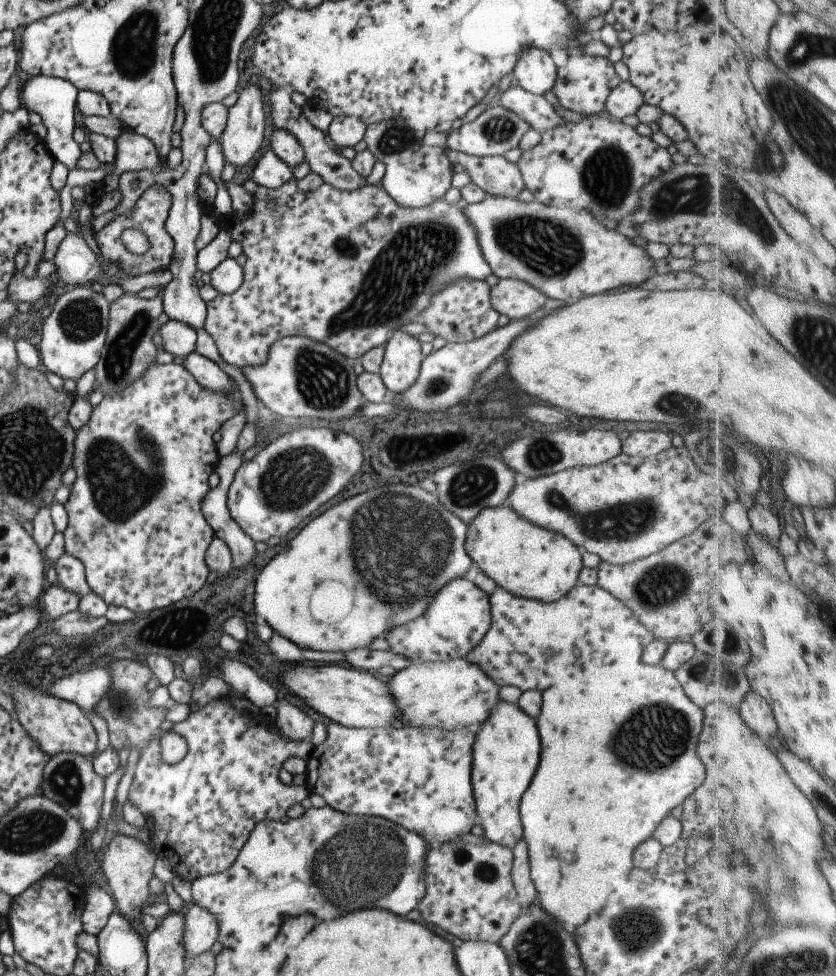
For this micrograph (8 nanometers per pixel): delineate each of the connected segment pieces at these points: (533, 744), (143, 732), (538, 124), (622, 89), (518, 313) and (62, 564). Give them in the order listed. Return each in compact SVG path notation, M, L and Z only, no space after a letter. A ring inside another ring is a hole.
M500 699L493 706L493 711L490 711L481 727L476 730L473 742L471 777L478 824L482 825L488 840L511 849L523 838L519 804L540 762L540 736L536 730L536 722L521 709L519 703L514 704Z
M132 659L114 660L108 664L108 674L111 674L111 687L95 704L94 711L108 726L110 745L114 748L140 748L144 749L154 738L159 738L163 733L160 726L166 720L165 707L150 705L150 696L153 692L146 688L146 684L154 677L152 671L140 661Z
M510 85L505 92L502 92L498 105L518 113L540 134L558 125L566 124L546 98L524 90L520 86Z
M621 81L610 91L605 102L605 113L612 119L621 120L637 114L644 103L643 94L638 88L630 81Z
M501 278L491 287L491 305L500 313L508 316L509 320L520 320L530 316L533 312L539 313L543 311L544 303L548 299L547 296L539 291L537 288L534 288L531 284L524 282L520 279L515 278Z
M64 553L54 561L54 568L58 583L63 589L79 594L80 598L91 591L85 577L84 565L78 557Z

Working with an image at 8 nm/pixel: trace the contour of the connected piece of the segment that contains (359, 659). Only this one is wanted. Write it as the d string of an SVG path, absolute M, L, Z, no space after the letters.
M368 647L349 650L344 653L344 658L355 669L367 673L377 672L382 666L393 666L399 671L410 665L406 657L398 656L392 651L371 650Z

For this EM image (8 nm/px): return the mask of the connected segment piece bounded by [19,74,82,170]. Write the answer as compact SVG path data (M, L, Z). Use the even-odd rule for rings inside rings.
M32 75L24 76L24 82L21 84L19 92L20 102L23 109L29 114L36 112L42 119L47 128L46 145L51 155L56 161L64 163L70 170L76 168L81 150L78 143L74 141L72 133L76 126L74 120L74 105L77 101L79 90L66 79L53 77L50 75Z

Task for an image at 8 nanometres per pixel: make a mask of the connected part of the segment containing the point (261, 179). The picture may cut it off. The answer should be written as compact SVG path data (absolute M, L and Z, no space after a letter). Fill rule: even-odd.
M271 149L262 153L256 162L251 179L258 185L275 189L289 181L293 176L293 170Z

